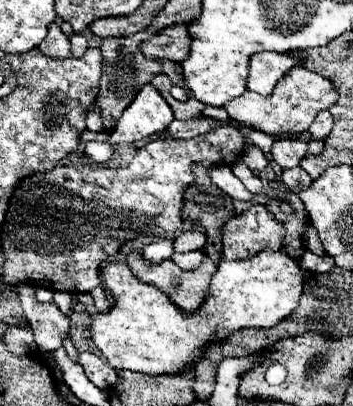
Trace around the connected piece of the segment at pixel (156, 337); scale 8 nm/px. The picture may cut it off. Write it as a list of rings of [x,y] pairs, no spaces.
[[[263,251],[247,261],[219,263],[217,271],[211,277],[205,301],[195,311],[183,311],[181,307],[171,303],[171,299],[163,291],[159,291],[153,283],[141,281],[129,269],[129,265],[125,261],[103,263],[101,277],[103,277],[103,285],[107,287],[109,295],[113,297],[113,307],[105,315],[93,313],[93,327],[91,327],[93,341],[113,369],[117,369],[117,371],[129,369],[129,371],[147,373],[147,375],[183,373],[187,365],[199,363],[205,357],[205,351],[209,349],[209,345],[225,341],[233,331],[239,331],[245,327],[261,329],[261,327],[277,325],[279,321],[289,317],[289,313],[293,309],[297,309],[299,297],[303,291],[303,273],[301,273],[299,265],[293,259],[281,255],[281,251],[277,251],[277,253]]]

